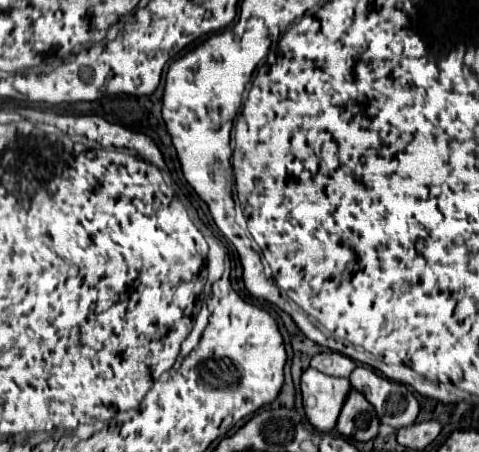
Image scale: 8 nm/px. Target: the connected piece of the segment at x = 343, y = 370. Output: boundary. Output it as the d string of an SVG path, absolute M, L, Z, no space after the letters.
M322 351L322 353L312 357L310 367L318 369L326 375L332 375L332 377L348 377L352 373L352 369L356 367L356 363L352 359L348 359L346 355L342 355L342 353Z

